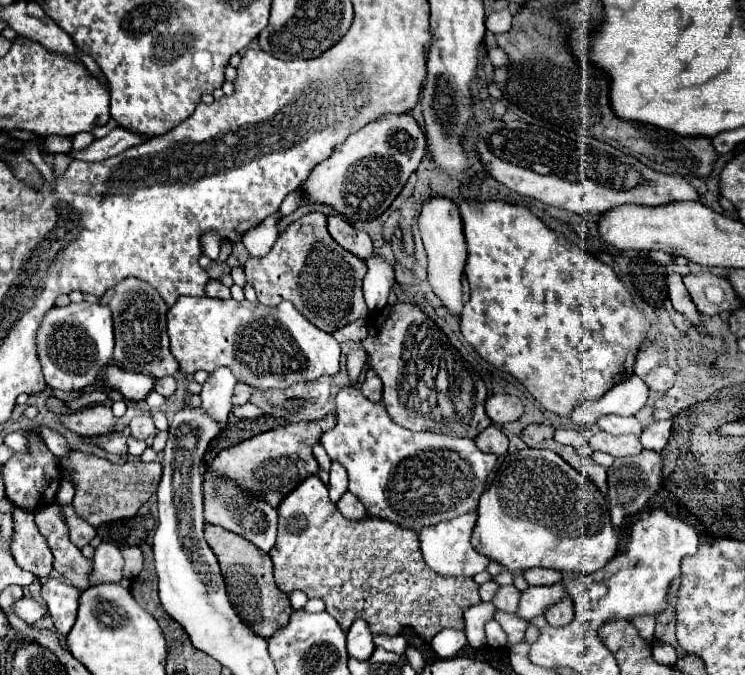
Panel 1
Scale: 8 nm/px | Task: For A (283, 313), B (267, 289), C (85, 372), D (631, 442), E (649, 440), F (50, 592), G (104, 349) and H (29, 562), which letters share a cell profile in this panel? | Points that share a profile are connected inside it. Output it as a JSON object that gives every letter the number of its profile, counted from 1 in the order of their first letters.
{"A":1,"B":2,"C":3,"D":4,"E":5,"F":6,"G":3,"H":7}

